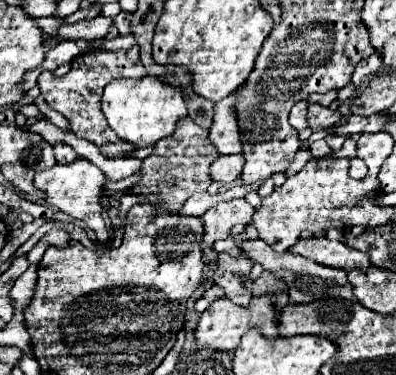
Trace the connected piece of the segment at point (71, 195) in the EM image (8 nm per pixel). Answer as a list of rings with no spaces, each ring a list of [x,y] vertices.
[[[76,159],[76,163],[68,163],[68,165],[56,165],[48,171],[36,173],[34,177],[34,187],[46,193],[48,205],[54,205],[56,209],[72,215],[74,219],[80,219],[86,229],[96,233],[98,243],[108,241],[108,231],[106,231],[106,223],[102,217],[102,205],[100,205],[104,183],[106,183],[104,173],[96,165],[92,165],[88,159]]]

